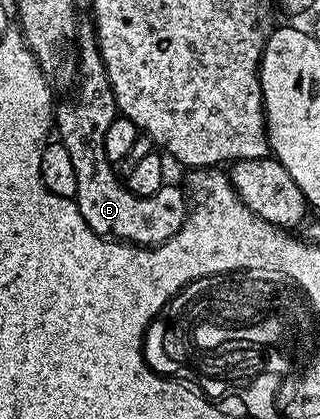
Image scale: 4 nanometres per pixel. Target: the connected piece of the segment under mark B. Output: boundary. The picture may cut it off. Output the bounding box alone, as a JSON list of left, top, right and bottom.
[54,22,190,247]

